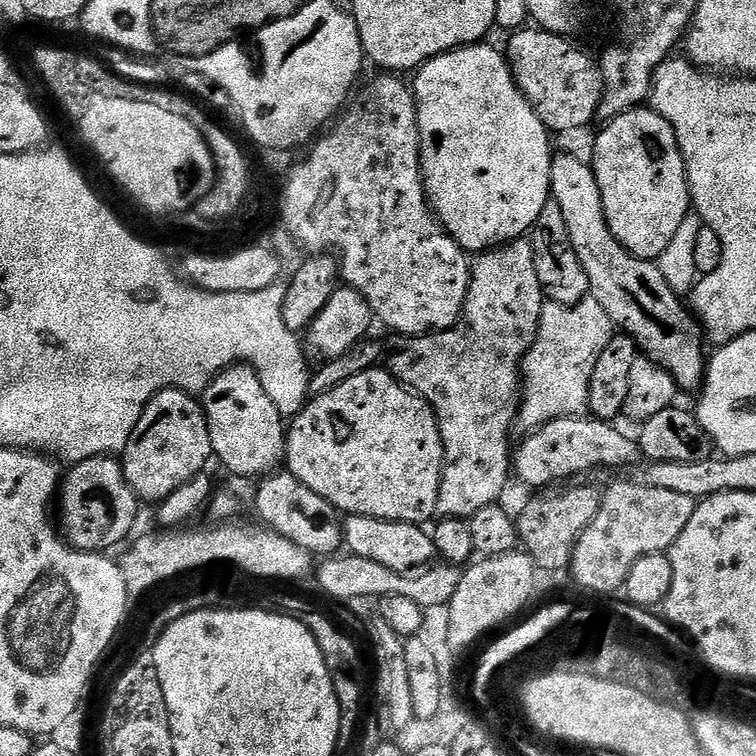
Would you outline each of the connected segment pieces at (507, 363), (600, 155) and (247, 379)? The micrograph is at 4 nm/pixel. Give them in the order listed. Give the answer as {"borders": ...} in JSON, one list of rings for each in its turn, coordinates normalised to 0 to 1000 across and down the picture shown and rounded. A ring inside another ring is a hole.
{"borders":[[[[698,315],[679,317],[676,323],[664,323],[659,328],[652,328],[644,333],[634,335],[624,349],[624,372],[619,380],[619,393],[614,401],[614,415],[608,419],[603,433],[591,434],[589,439],[574,439],[565,444],[548,444],[536,448],[534,455],[529,455],[524,462],[517,462],[516,470],[511,476],[512,491],[517,492],[519,499],[528,503],[537,513],[545,515],[550,522],[557,524],[569,538],[574,542],[577,557],[585,574],[587,586],[587,626],[582,634],[582,647],[579,648],[579,664],[577,665],[577,683],[586,685],[606,685],[607,688],[619,688],[632,675],[639,675],[643,669],[657,665],[663,659],[661,655],[672,646],[672,624],[680,619],[680,598],[675,591],[672,594],[672,575],[681,567],[685,561],[688,549],[688,530],[690,528],[690,483],[693,471],[704,462],[704,455],[709,450],[709,443],[714,435],[714,422],[717,410],[722,401],[722,393],[717,378],[712,373],[712,357],[706,357],[706,331],[704,319]]],[[[860,140],[836,143],[798,165],[799,171],[788,180],[780,216],[791,235],[791,251],[796,257],[796,272],[802,294],[825,329],[845,344],[868,347],[881,325],[890,319],[892,310],[902,291],[913,282],[910,231],[905,224],[905,210],[897,193],[897,183],[881,161]]],[[[310,481],[276,505],[267,521],[272,558],[278,563],[282,604],[312,630],[348,632],[378,608],[378,556],[347,511],[331,481]]]]}

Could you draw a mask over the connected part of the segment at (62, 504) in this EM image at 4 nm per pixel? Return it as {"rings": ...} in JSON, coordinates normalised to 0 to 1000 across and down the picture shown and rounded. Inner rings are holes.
{"rings":[[[152,602],[114,606],[107,614],[94,615],[83,626],[77,652],[77,698],[83,713],[103,729],[138,733],[148,728],[143,725],[151,724],[152,720],[163,721],[176,708],[175,697],[180,693],[180,681],[184,680],[185,671],[188,667],[180,649],[167,638],[163,612]]]}

